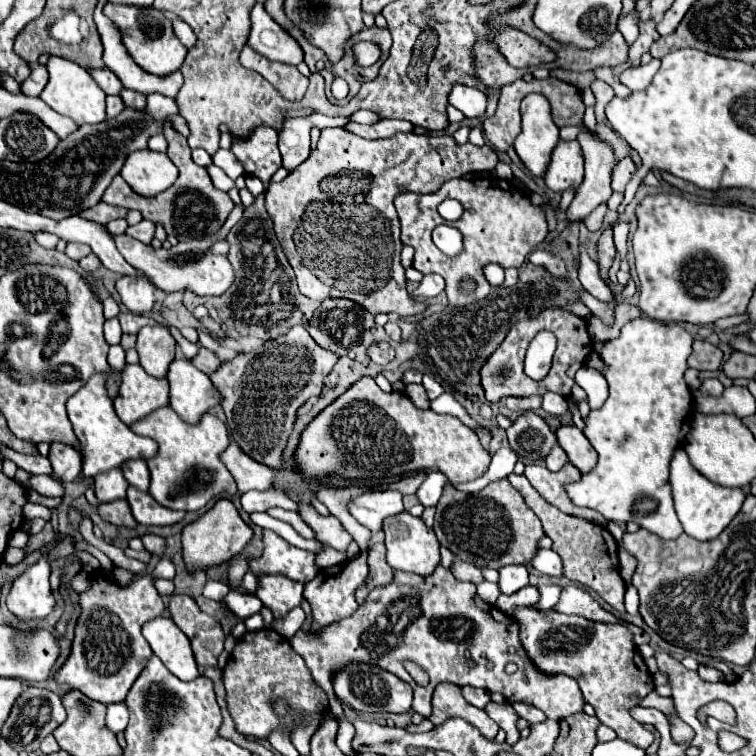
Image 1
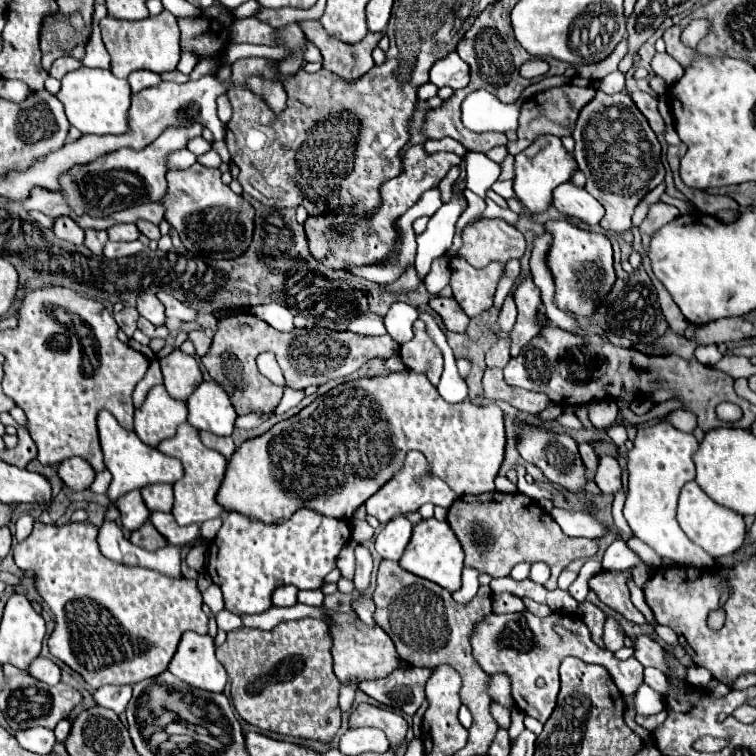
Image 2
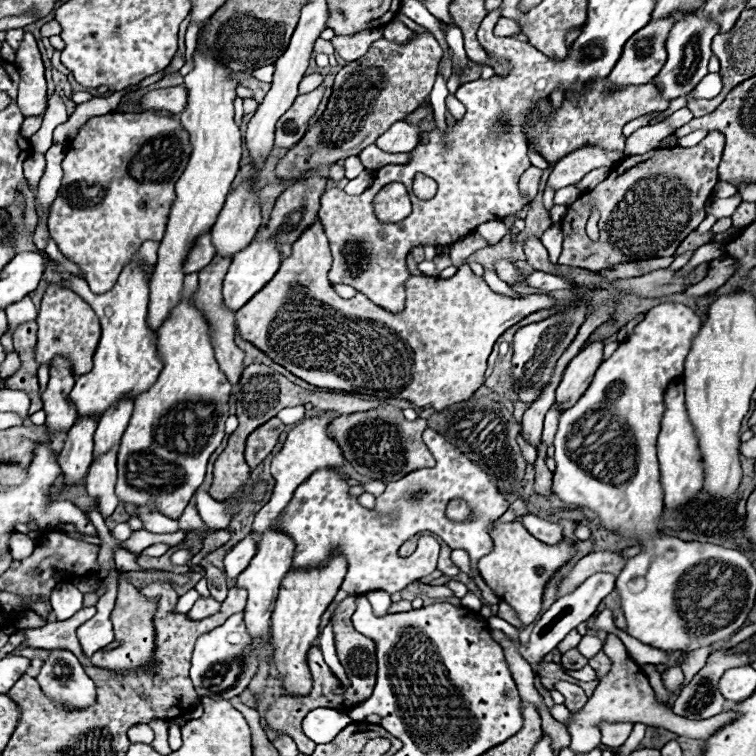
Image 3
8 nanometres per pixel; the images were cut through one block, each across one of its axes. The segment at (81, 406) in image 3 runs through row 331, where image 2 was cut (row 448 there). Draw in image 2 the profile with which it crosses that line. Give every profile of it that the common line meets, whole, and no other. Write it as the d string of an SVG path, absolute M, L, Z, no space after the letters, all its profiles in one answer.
M106 410L98 414L98 434L100 434L102 452L104 452L104 464L112 474L112 482L106 490L106 496L110 502L116 502L118 498L122 498L122 494L128 494L130 490L142 490L152 484L174 484L184 474L182 464L176 458L164 456L160 450L146 446L136 436L136 432L122 428L118 420Z

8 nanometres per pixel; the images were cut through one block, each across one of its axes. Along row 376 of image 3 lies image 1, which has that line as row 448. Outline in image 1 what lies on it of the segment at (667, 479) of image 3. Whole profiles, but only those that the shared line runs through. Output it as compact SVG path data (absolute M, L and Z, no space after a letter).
M678 448L670 462L670 484L672 484L672 496L676 504L676 514L684 526L684 532L696 540L714 540L738 514L742 508L742 502L746 498L742 488L726 488L710 482L706 476L702 476L688 460L688 454Z

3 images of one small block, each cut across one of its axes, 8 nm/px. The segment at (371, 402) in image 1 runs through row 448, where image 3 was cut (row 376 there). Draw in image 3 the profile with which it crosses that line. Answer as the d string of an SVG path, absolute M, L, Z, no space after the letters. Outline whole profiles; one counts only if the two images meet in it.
M320 222L312 224L292 246L292 256L284 258L276 276L258 292L246 306L236 312L236 330L242 340L254 344L276 364L284 366L294 376L312 386L344 390L352 394L368 394L376 398L404 398L416 406L434 406L438 412L454 402L464 402L482 384L486 374L486 360L494 342L516 322L532 312L554 306L546 294L532 294L522 298L492 292L488 284L470 268L460 268L452 278L412 276L406 282L406 308L402 314L390 314L372 304L364 294L350 300L340 298L328 284L328 270L332 254Z

